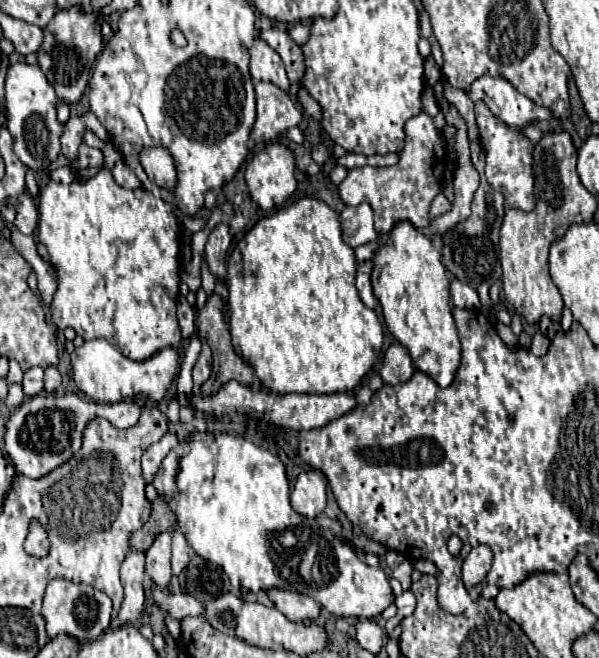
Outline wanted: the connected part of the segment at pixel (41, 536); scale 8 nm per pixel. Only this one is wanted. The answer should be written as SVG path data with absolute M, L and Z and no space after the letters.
M39 522L31 524L31 530L29 530L29 536L27 536L27 542L25 542L25 550L29 554L37 556L37 558L47 556L49 542L47 542L47 534L45 534L43 526L39 526Z

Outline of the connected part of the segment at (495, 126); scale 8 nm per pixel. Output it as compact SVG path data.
M483 102L475 104L477 126L479 126L479 142L487 156L485 174L495 190L499 190L507 202L507 206L515 206L521 210L533 210L533 176L531 176L531 150L533 144L517 130L511 130L503 122L499 122Z

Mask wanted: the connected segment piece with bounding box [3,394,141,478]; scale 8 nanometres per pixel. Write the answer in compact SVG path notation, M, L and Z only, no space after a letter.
M37 394L27 398L7 420L5 434L3 434L3 452L11 460L17 474L25 474L29 478L41 478L55 470L55 466L67 462L79 446L81 446L81 432L87 420L91 418L107 418L119 428L131 428L137 424L141 416L141 404L133 400L117 402L117 404L95 404L85 402L77 394L53 396L53 394Z

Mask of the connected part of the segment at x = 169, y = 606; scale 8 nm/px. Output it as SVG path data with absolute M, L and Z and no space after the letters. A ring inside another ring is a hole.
M153 590L153 598L177 620L185 616L201 616L205 612L205 606L191 594L165 594L161 590Z

